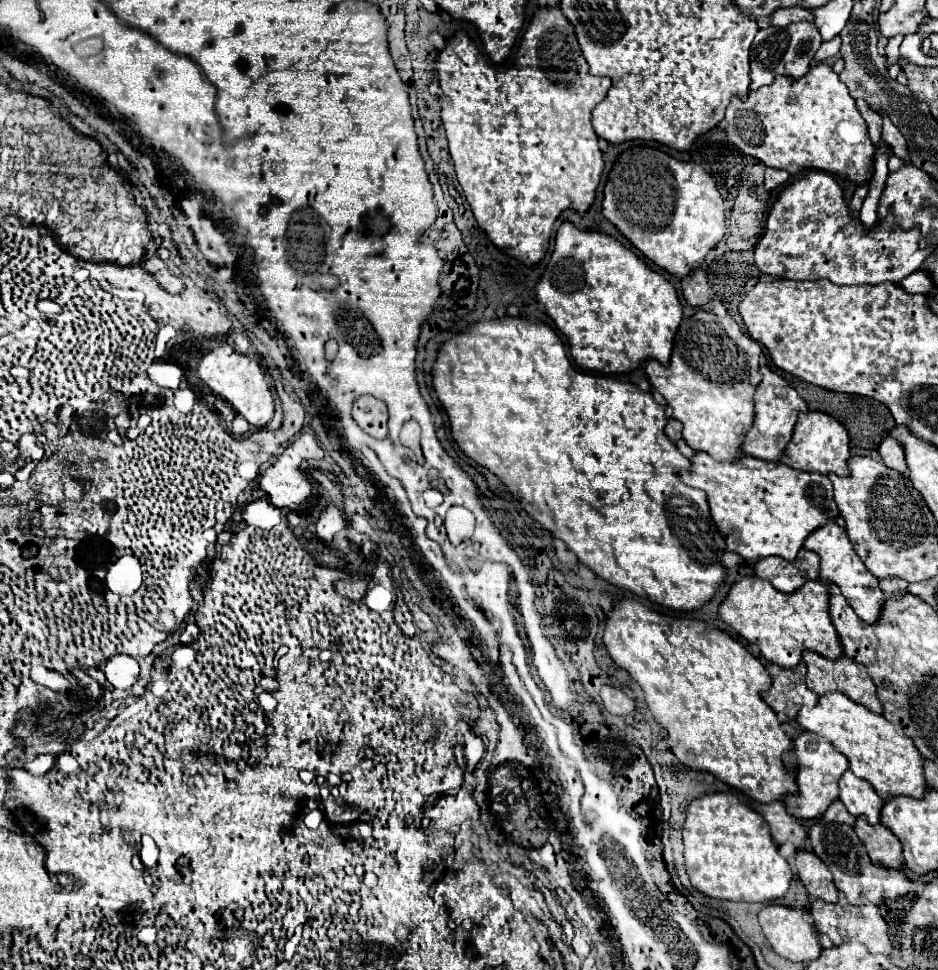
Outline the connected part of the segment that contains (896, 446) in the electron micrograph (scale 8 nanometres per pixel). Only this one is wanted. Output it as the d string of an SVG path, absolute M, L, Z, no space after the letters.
M886 436L880 446L878 446L878 454L882 458L882 462L892 468L892 470L898 470L900 474L906 472L906 460L904 460L904 450L902 450L902 444L890 436Z

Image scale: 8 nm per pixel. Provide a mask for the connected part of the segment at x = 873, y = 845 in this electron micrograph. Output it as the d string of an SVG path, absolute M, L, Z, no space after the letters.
M856 818L854 832L858 834L860 842L864 844L870 860L878 866L886 868L900 868L904 864L902 858L902 844L900 840L882 824L868 824L866 820Z

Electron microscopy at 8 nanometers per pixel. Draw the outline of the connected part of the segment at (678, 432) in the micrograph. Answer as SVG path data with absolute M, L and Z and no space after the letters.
M670 418L668 424L666 424L666 436L668 436L672 442L678 442L678 440L682 438L682 424L680 424L678 420Z

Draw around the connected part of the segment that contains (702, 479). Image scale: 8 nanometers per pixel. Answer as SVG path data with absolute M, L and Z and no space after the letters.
M694 452L692 468L678 476L686 486L706 492L710 516L724 536L726 550L746 560L782 556L792 562L806 536L828 518L838 516L832 496L832 482L818 472L794 470L786 464L764 462L750 456L736 456L734 462L716 462L704 452Z

